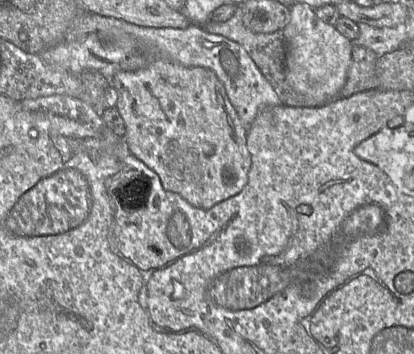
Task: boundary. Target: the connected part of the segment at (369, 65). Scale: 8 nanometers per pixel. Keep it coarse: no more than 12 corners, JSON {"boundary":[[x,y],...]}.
{"boundary":[[353,42],[338,97],[378,89],[373,50]]}

